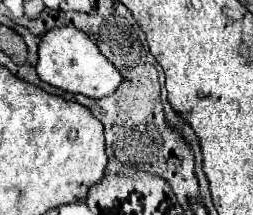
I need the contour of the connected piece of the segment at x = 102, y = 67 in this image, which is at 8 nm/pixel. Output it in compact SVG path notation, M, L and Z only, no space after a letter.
M73 26L53 28L41 36L37 74L43 82L51 86L67 90L71 94L83 94L89 98L111 96L123 84L121 72L99 52L95 42L85 32Z

